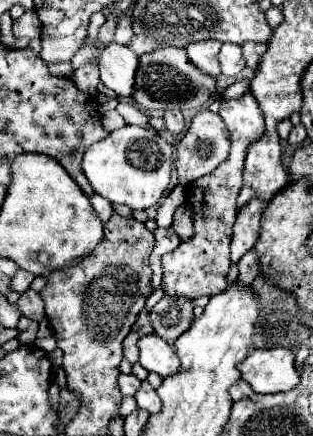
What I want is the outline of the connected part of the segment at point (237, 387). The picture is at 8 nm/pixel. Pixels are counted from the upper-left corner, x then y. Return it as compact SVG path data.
M239 379L233 387L229 387L229 395L233 397L233 401L239 401L239 399L243 399L243 397L253 395L253 389L249 387L249 383L245 383L243 379Z

